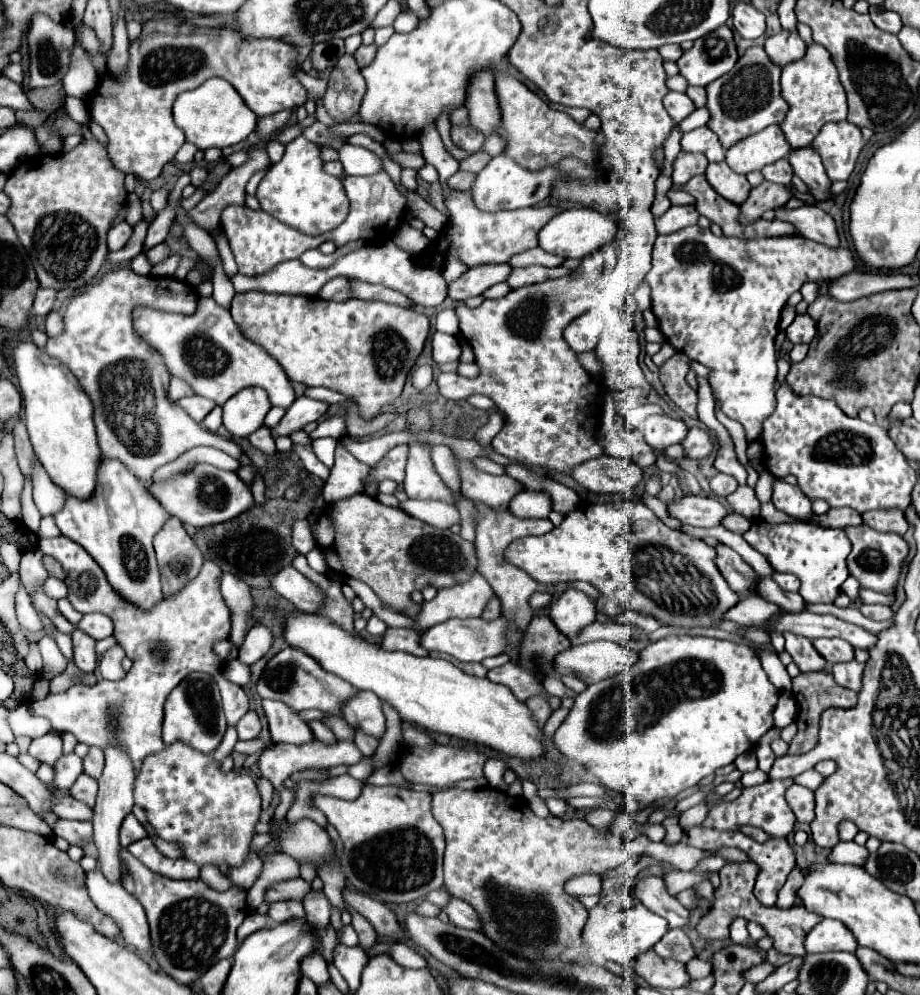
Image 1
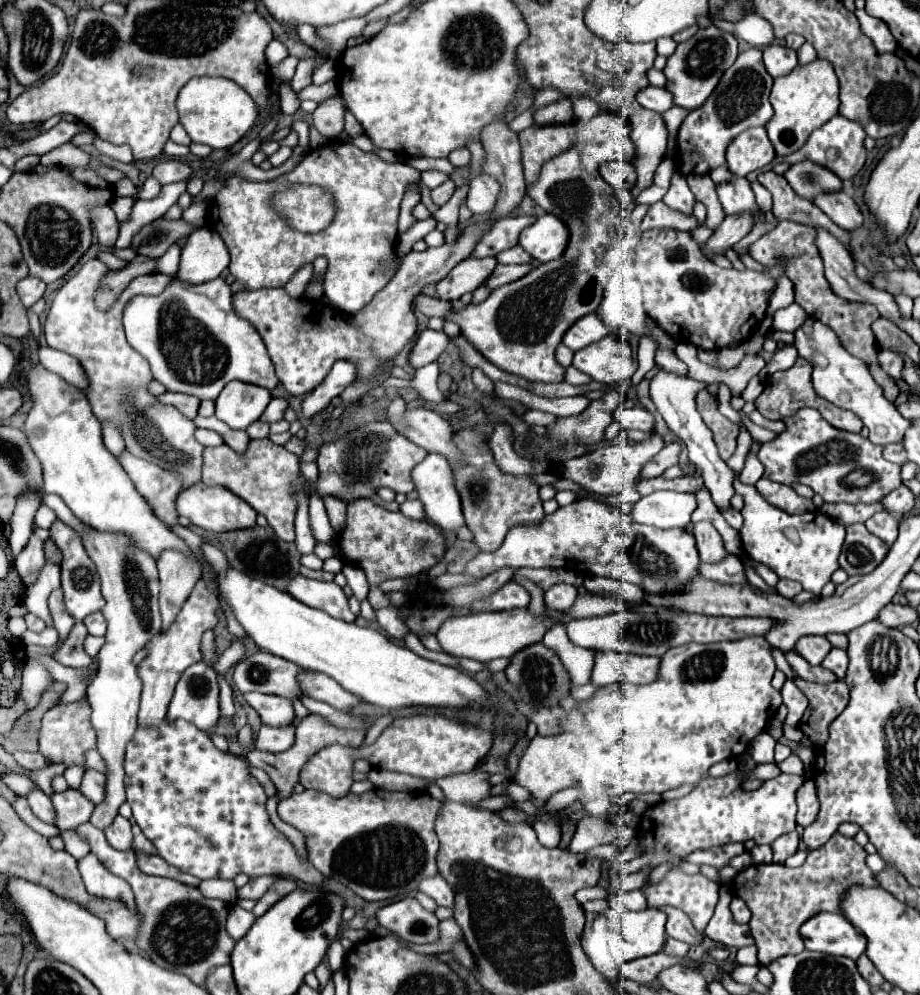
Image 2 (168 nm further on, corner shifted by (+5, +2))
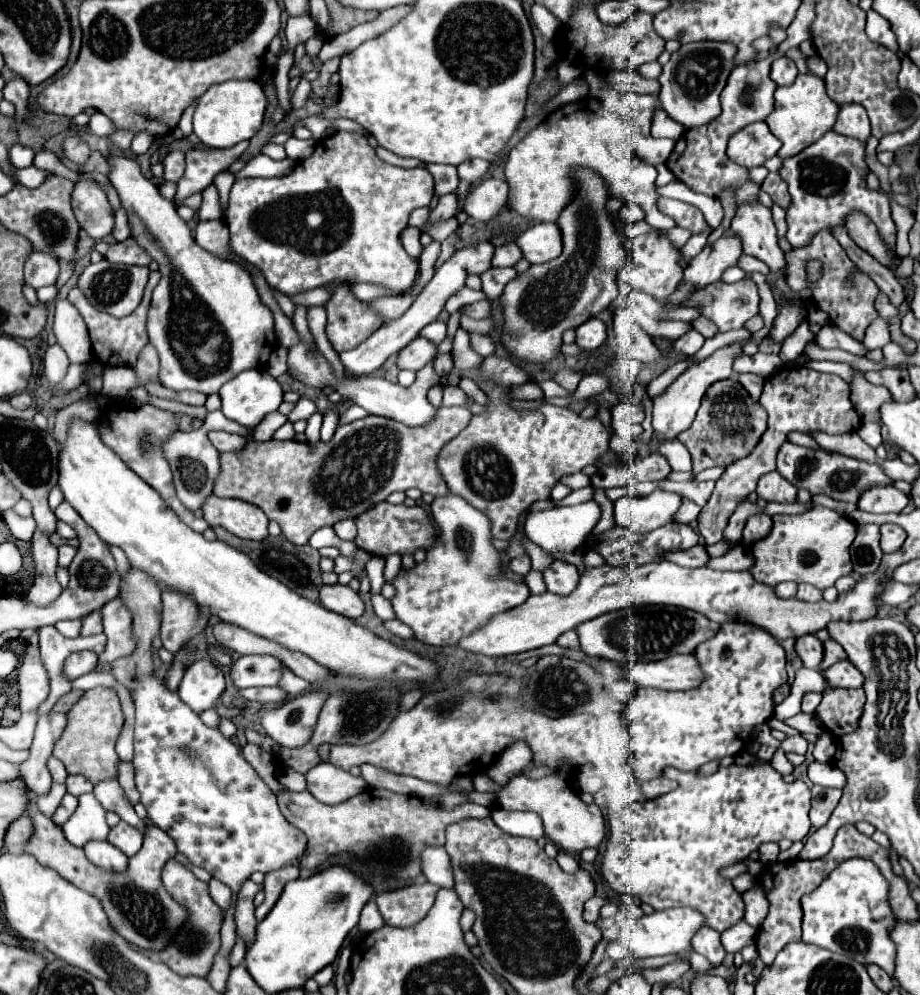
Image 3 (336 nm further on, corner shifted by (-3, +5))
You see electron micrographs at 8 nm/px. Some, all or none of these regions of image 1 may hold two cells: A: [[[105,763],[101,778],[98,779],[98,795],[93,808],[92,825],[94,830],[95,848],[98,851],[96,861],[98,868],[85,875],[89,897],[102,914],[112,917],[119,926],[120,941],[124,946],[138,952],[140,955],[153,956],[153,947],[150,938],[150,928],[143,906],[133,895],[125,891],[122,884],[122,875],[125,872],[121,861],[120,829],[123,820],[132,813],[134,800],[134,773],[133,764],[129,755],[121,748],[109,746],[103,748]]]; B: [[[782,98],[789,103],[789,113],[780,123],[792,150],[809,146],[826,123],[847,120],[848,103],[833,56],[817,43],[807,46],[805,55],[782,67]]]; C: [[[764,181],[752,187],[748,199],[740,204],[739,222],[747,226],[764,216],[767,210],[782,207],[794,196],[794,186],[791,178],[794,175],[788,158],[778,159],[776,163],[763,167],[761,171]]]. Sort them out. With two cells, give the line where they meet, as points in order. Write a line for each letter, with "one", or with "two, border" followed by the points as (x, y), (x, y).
A: two, border (98, 868), (111, 882), (121, 884)
B: one
C: two, border (764, 180), (780, 185), (790, 184)

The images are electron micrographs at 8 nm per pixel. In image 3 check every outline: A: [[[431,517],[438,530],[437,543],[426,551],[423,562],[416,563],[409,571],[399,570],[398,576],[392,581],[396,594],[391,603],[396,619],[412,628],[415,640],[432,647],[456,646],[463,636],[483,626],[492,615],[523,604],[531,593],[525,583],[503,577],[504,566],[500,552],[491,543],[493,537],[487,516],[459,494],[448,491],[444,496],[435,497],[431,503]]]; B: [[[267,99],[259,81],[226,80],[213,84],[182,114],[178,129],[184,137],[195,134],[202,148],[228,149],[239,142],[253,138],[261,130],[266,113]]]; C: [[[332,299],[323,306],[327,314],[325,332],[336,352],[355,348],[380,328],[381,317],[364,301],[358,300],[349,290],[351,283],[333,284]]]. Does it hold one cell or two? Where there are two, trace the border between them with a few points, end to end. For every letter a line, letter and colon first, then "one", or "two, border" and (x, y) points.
A: one
B: two, border (195, 103), (192, 114), (193, 132)
C: one

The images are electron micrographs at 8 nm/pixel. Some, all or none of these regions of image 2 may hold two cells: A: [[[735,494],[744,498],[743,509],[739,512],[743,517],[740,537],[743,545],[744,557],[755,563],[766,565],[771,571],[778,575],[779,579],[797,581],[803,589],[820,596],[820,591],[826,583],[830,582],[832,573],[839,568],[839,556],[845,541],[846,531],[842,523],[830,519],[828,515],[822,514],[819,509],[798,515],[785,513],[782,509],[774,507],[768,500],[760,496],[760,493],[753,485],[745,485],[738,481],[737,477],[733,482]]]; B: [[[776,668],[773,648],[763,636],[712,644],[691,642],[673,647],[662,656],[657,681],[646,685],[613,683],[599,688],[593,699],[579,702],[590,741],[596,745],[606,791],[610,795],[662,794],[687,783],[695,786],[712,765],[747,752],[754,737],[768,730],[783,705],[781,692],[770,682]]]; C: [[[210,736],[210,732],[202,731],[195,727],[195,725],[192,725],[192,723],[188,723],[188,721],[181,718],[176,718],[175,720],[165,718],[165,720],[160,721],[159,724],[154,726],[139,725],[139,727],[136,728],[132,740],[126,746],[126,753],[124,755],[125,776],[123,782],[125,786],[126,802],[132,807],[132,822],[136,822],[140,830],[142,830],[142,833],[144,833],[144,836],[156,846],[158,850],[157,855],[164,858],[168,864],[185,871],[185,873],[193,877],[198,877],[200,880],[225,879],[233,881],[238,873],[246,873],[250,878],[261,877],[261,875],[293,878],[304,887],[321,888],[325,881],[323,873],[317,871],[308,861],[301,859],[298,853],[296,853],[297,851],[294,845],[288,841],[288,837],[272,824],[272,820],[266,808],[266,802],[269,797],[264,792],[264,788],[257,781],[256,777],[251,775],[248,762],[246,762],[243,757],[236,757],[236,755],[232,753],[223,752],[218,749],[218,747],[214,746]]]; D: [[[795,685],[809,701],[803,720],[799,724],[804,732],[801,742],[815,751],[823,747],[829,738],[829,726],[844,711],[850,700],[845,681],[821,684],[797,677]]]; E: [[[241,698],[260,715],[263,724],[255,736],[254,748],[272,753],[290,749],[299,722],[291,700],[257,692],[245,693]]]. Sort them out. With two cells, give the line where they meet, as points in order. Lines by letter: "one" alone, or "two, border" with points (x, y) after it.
A: one
B: one
C: one
D: one
E: two, border (295, 719), (284, 727), (273, 727), (270, 724), (263, 724)

